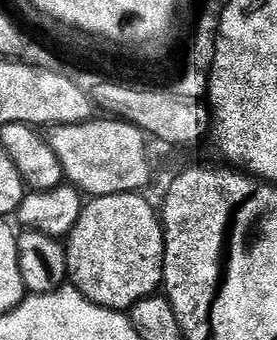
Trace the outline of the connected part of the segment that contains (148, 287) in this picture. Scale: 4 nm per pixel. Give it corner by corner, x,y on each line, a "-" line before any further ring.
143,193
115,194
83,203
74,228
66,236
67,281
78,293
107,310
128,312
144,298
153,297
164,281
164,224
161,215
144,199

